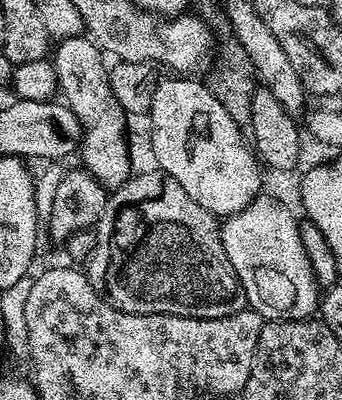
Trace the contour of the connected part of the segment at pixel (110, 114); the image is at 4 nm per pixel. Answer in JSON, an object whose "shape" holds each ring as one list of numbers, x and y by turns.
{"shape":[[81,35,79,37,67,37,64,41,59,42,55,46,50,60,56,69,56,83,59,92,62,97,64,93,65,98,63,97,63,100,66,102,68,109,74,111,82,130,78,157,84,160,81,161,83,168,87,169,92,174,92,177,98,179,100,184,109,191,116,189,120,185,125,185,129,177,133,176,134,173,132,157,128,154,128,141,124,138,126,114,124,108,118,103,118,99,114,99,114,91,108,82,109,66,107,64,104,65,105,54,91,37]]}

